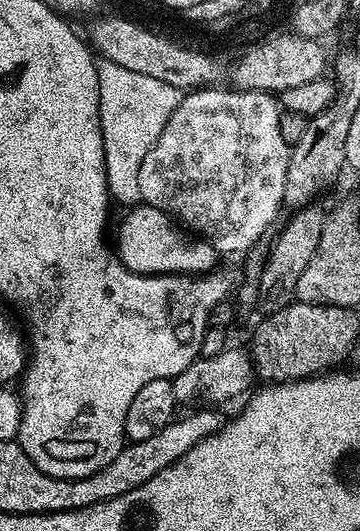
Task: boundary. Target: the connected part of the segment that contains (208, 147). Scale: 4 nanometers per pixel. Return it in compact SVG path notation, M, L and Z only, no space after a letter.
M209 86L181 95L178 110L170 114L166 130L150 146L138 174L140 199L207 240L217 253L247 253L276 220L284 204L290 145L282 138L281 105L273 93Z

